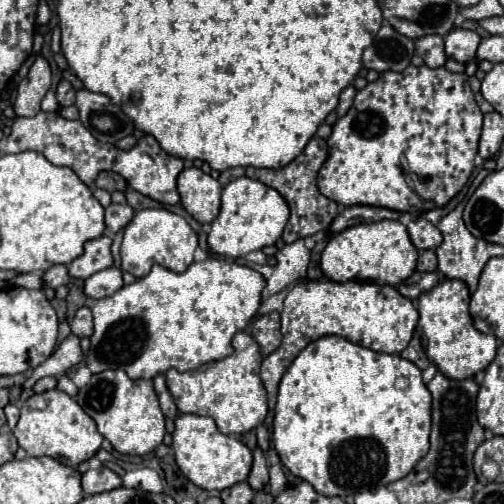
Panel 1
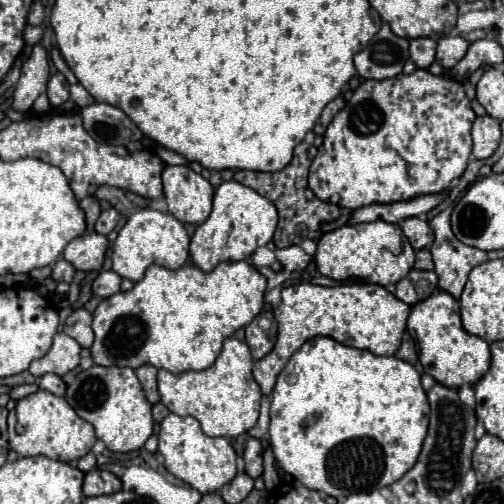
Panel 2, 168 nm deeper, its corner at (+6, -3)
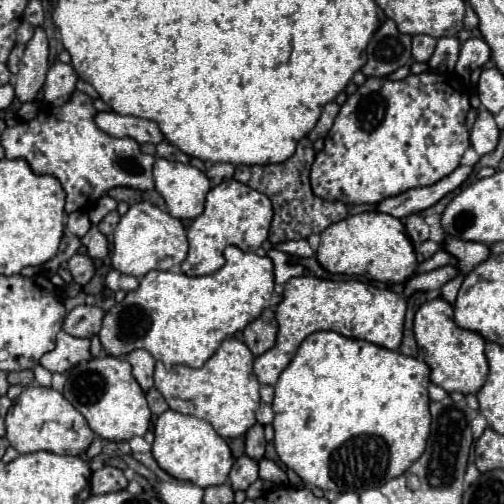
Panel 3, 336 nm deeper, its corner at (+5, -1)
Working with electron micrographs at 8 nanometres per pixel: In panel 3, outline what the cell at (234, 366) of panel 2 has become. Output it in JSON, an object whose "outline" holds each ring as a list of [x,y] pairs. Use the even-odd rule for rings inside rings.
{"outline":[[[230,337],[200,369],[192,369],[188,365],[174,365],[166,369],[164,363],[158,361],[154,387],[162,393],[172,411],[204,419],[216,429],[220,437],[234,439],[244,435],[256,423],[254,413],[260,405],[260,383],[252,371],[252,361],[254,355],[250,349],[242,341]]]}

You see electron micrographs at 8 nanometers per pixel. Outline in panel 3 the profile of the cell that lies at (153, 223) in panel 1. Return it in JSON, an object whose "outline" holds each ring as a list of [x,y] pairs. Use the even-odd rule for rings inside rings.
{"outline":[[[148,201],[130,205],[128,213],[120,219],[114,231],[112,267],[120,273],[144,277],[148,271],[154,269],[170,271],[174,265],[180,265],[186,259],[186,255],[188,255],[188,239],[182,221]]]}

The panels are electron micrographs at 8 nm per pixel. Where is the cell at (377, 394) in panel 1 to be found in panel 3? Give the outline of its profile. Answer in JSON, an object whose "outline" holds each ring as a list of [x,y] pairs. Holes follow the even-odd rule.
{"outline":[[[334,331],[312,333],[302,341],[294,359],[274,385],[276,453],[280,461],[294,469],[308,485],[334,489],[338,493],[364,489],[368,485],[376,487],[386,479],[402,475],[424,453],[431,427],[428,385],[430,367],[420,359]]]}

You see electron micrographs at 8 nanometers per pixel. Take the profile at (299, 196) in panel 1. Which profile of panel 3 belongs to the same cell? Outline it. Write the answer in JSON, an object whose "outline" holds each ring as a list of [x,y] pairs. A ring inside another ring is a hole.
{"outline":[[[304,137],[302,141],[298,141],[296,153],[284,163],[278,163],[278,165],[238,165],[236,167],[236,175],[234,175],[236,181],[240,181],[260,193],[266,193],[272,201],[274,219],[272,219],[270,235],[268,235],[268,241],[272,245],[282,243],[282,241],[290,241],[290,239],[306,239],[312,233],[322,233],[326,227],[346,219],[346,215],[348,215],[344,203],[340,203],[340,201],[330,203],[330,201],[324,201],[312,193],[308,173],[314,163],[314,155],[316,155],[316,151],[312,147],[312,141]]]}

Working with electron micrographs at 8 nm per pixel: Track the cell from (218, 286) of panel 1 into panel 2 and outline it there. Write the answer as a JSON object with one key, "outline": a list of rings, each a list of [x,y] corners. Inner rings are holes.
{"outline":[[[247,261],[239,263],[219,263],[213,271],[203,273],[193,263],[179,269],[165,269],[151,265],[145,277],[133,285],[129,291],[119,291],[99,303],[93,313],[93,333],[95,343],[91,347],[91,357],[95,365],[101,367],[131,367],[139,369],[143,365],[153,365],[157,369],[167,369],[171,373],[183,373],[189,369],[201,371],[215,363],[221,353],[223,341],[231,337],[237,329],[251,323],[263,307],[265,277]]]}

